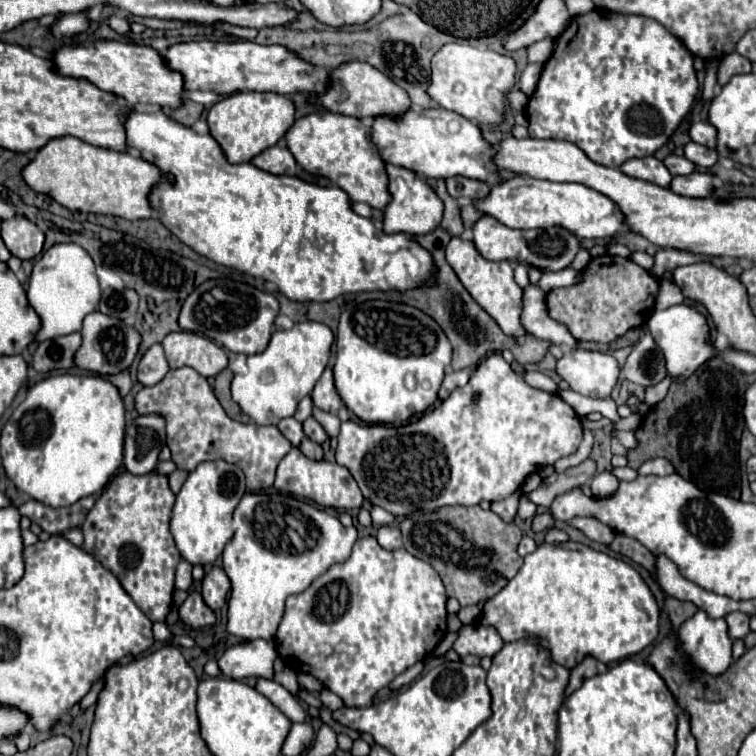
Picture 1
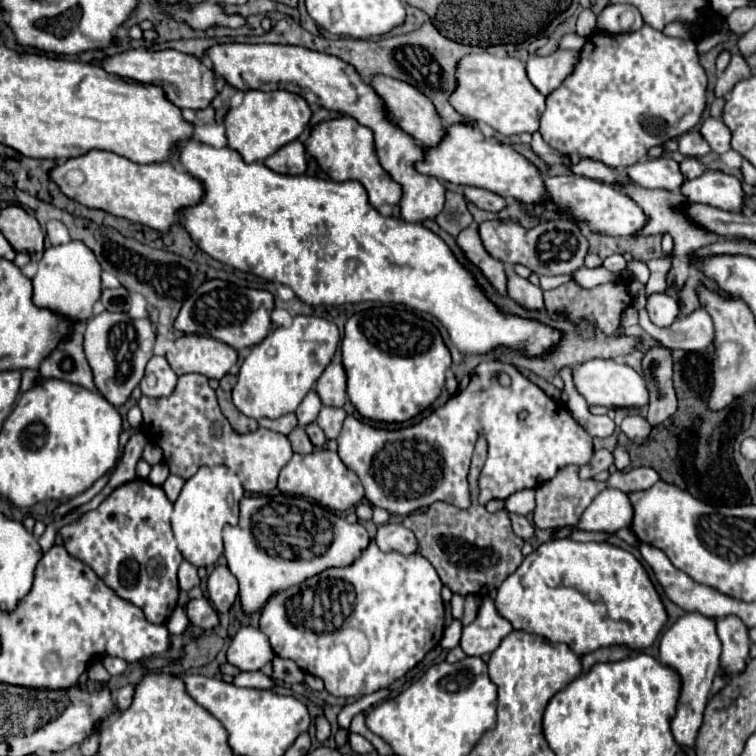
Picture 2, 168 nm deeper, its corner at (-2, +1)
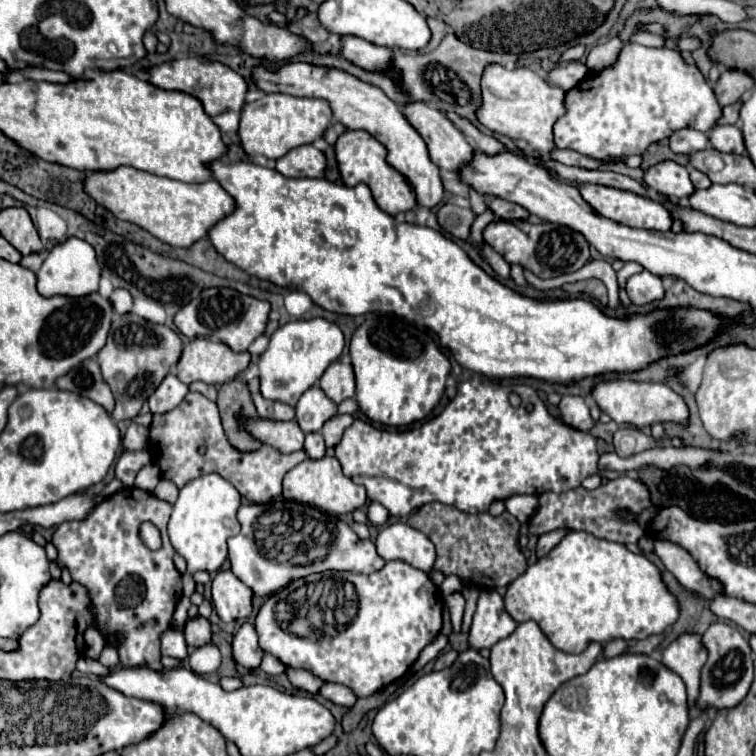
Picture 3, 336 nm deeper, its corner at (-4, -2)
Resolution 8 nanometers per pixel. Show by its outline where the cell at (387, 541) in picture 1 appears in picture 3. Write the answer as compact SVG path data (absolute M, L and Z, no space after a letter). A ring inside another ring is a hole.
M395 523L395 525L383 527L377 535L375 545L377 545L377 553L385 561L401 559L427 573L431 571L433 561L435 561L433 543L421 531L417 531L405 523Z

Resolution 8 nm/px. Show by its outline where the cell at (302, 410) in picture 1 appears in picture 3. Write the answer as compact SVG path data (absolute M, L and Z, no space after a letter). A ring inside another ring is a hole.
M313 385L301 395L299 403L295 405L295 411L297 411L297 423L301 431L311 433L311 431L319 431L323 423L335 415L337 405L325 397L319 385Z

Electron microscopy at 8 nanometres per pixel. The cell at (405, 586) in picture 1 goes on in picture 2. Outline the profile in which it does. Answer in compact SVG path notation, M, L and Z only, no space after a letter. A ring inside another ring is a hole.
M371 542L351 566L329 568L271 596L261 608L259 628L267 634L279 658L289 658L303 672L319 676L329 694L357 698L387 688L439 644L443 636L441 586L435 568L421 554L403 556L399 552L381 552Z

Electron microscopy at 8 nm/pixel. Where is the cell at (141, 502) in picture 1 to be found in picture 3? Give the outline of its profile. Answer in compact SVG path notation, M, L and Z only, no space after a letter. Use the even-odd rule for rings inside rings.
M125 487L113 493L111 497L107 497L105 501L101 501L85 519L61 523L53 533L53 545L59 551L59 557L57 557L59 567L67 567L71 571L71 577L89 589L99 631L101 633L119 631L125 635L125 641L119 645L119 657L123 667L147 663L155 671L161 669L159 635L169 627L171 615L181 599L181 573L173 563L175 549L167 535L167 521L171 517L171 511L173 511L173 505L157 499L153 493L147 493L137 487ZM143 521L151 521L161 531L163 547L159 551L151 551L141 543L139 525Z

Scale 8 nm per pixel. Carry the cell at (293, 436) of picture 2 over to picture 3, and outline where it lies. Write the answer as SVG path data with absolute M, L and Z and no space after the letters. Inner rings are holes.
M247 419L247 431L261 443L269 443L281 453L293 453L303 449L305 433L295 421L265 421Z

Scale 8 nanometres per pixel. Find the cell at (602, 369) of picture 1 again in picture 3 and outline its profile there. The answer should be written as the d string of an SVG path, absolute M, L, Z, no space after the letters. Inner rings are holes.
M609 379L595 383L591 391L595 403L601 407L603 413L607 413L613 421L633 425L633 427L645 427L653 425L655 421L685 421L687 419L687 405L683 399L669 389L665 383L647 383L647 381L631 381L631 379Z

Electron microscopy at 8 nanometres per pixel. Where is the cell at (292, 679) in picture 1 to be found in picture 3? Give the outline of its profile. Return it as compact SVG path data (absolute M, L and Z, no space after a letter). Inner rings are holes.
M265 653L259 669L268 675L278 675L286 671L286 666L271 654Z

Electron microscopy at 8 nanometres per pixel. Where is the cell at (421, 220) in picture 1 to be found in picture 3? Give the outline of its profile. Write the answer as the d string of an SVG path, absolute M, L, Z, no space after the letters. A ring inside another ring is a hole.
M287 61L281 63L277 69L257 65L251 73L251 81L265 93L289 93L297 97L325 99L339 123L343 123L349 129L363 129L371 133L387 149L387 163L411 183L419 207L433 209L441 203L445 191L443 191L439 167L435 167L435 163L429 159L425 141L403 117L399 105L393 103L379 87L369 85L343 69L313 65L305 61Z

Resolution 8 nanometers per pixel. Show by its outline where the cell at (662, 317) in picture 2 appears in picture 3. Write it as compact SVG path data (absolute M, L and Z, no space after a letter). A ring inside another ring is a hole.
M641 271L627 281L626 292L635 305L649 305L655 301L661 301L665 297L665 287L661 277Z

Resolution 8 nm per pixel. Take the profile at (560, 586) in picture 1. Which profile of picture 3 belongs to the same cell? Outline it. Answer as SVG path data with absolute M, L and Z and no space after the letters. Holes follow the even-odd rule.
M569 531L555 549L537 559L537 563L529 565L527 571L507 587L505 609L517 623L539 623L553 647L565 653L581 653L587 649L587 643L609 643L613 639L645 639L649 635L659 635L679 617L677 599L667 591L659 569L649 559L631 553L621 543L597 539L585 531Z

